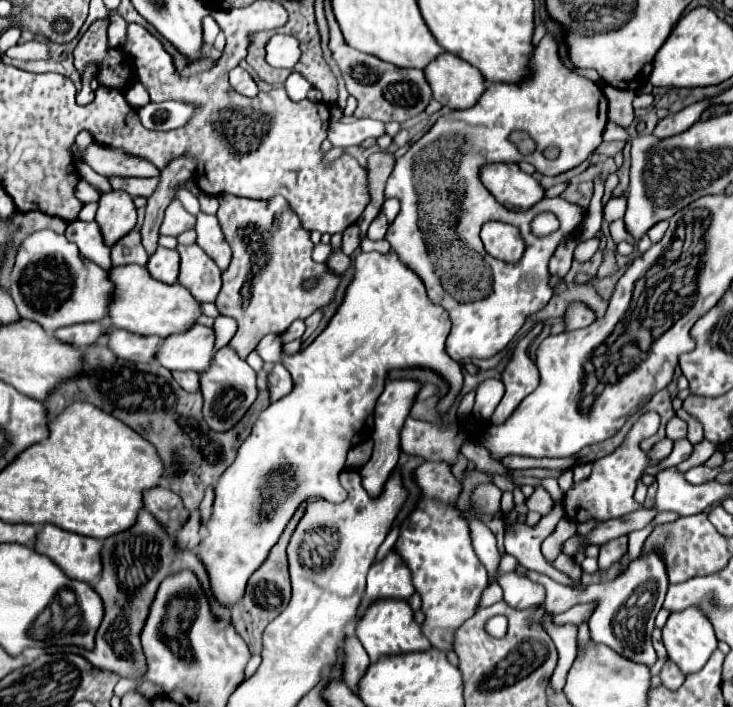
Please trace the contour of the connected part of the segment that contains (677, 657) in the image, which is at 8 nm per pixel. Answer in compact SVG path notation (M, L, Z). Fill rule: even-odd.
M699 609L671 613L663 627L663 643L669 659L683 675L697 673L717 649L717 639L709 619Z

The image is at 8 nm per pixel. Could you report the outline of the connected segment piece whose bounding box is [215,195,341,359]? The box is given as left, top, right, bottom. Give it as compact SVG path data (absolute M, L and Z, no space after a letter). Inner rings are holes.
M219 195L217 219L233 249L233 259L223 273L223 287L215 305L221 315L237 321L239 329L229 345L245 359L261 337L269 333L281 335L295 319L307 319L317 309L327 307L335 297L341 275L327 273L325 265L311 259L313 243L309 231L301 227L297 213L281 195L265 201ZM309 279L317 279L317 285L307 291L303 283Z

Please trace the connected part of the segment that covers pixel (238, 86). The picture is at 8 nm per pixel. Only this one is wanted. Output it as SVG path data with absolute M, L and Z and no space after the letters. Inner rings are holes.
M241 67L231 69L229 79L231 87L233 87L237 93L245 95L245 97L255 97L255 95L259 93L257 83L253 81L253 77L251 77L251 75L249 75L245 69L241 69Z

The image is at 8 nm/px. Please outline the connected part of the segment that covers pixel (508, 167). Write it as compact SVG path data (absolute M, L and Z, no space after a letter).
M495 163L481 169L481 181L491 195L511 211L531 209L545 197L545 189L535 177L523 173L515 163Z

